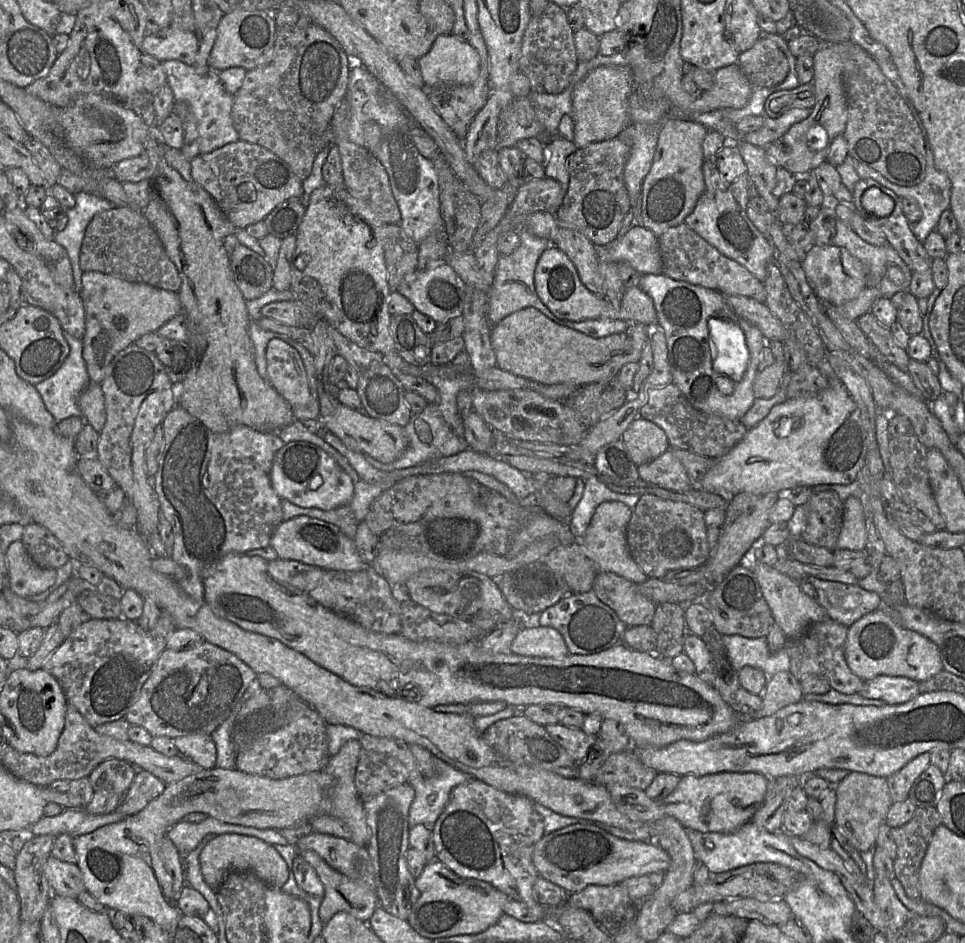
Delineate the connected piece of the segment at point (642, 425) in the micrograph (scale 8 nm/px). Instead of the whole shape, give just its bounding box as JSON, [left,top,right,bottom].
[620,416,671,466]

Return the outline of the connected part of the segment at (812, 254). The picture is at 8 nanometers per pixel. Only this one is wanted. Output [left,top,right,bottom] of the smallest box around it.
[802,245,866,305]

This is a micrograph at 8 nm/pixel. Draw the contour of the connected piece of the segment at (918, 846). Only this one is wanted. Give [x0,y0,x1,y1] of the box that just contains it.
[890,807,942,900]

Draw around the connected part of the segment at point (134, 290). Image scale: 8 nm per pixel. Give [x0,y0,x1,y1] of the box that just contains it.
[82,271,182,384]

